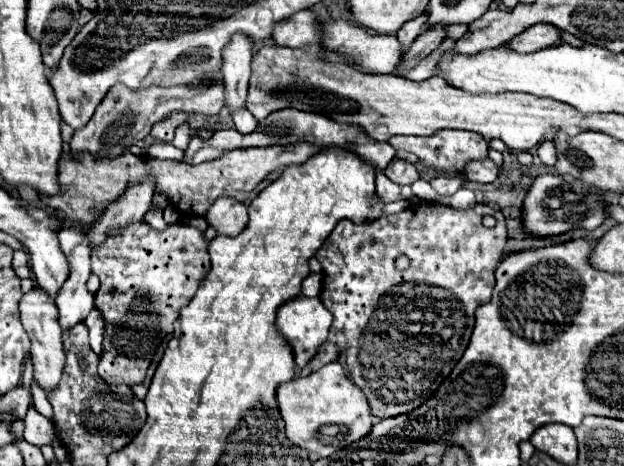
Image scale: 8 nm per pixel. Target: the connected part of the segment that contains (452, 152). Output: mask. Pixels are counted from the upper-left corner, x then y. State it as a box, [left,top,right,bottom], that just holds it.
[388,130,488,174]

